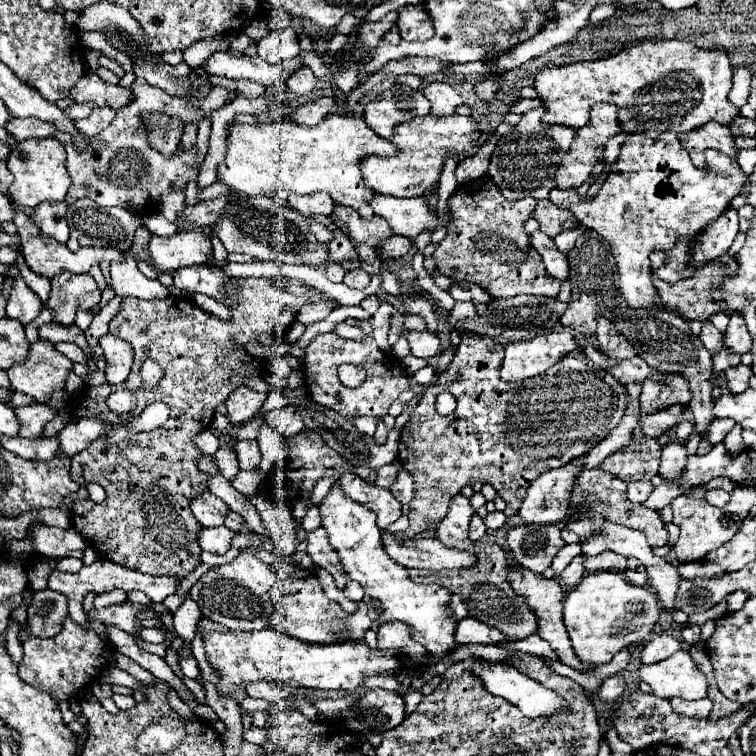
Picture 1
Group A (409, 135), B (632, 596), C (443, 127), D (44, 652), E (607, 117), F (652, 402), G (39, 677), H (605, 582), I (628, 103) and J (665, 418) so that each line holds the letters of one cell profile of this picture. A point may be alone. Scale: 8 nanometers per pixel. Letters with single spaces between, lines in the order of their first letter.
A C
B H
D G
E
F
I
J

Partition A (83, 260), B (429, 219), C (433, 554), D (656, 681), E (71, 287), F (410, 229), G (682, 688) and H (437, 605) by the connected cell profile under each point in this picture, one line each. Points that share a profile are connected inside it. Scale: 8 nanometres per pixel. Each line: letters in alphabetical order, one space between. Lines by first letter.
A
B F
C
D G
E
H

